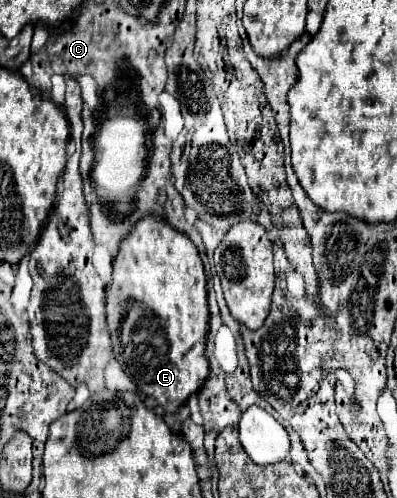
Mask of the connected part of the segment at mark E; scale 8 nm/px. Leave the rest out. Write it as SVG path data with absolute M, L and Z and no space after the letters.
M145 216L135 224L133 232L121 242L119 254L113 260L113 282L107 292L107 324L113 354L139 392L155 398L167 414L177 412L189 396L201 390L205 378L209 378L209 360L205 358L209 304L205 284L207 278L195 244L155 216Z

